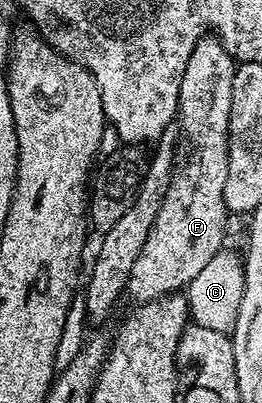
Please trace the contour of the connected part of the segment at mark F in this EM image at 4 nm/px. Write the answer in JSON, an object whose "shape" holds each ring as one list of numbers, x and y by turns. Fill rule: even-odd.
{"shape":[[204,37,197,41,197,45,193,47,193,53,189,53,189,65,185,65,185,77,181,77,181,89,179,90,179,113,177,116,177,126,181,132,182,142,187,142,187,156,182,156,181,162,171,173,171,184,165,193,165,197,161,201,161,209,157,209,157,221,153,221,153,229,149,229,149,237,145,237,145,246,141,248,141,254,137,257,137,262,133,265,133,273,129,273,129,281,127,282,126,298,135,299,136,304,148,303,154,299,161,298,162,295,179,293,186,288,187,284,193,281,193,277,197,277,197,273,201,273,201,269,205,269,205,265,209,265,209,261,213,261,213,257,218,251,224,250,225,243,223,238,227,235,227,218,229,212,225,205,225,177,229,173,229,117,231,116,231,102,233,101,233,81,235,80,236,60,232,59,231,54,225,49,222,41,214,37]]}

